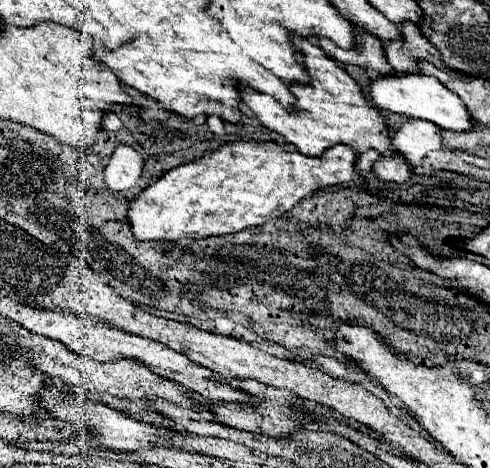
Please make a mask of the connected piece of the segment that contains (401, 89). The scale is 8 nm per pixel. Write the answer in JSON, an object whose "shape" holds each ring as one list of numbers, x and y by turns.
{"shape":[[426,75,378,77,370,83,370,97,372,97,372,103,378,109,400,113,400,115,414,117,414,119,426,119,426,121,432,121,434,125,442,127,442,129,450,129,450,131,456,131,456,133,468,133,468,131,474,129,472,117,470,117,464,101,456,93,446,89,434,77,426,77]]}

